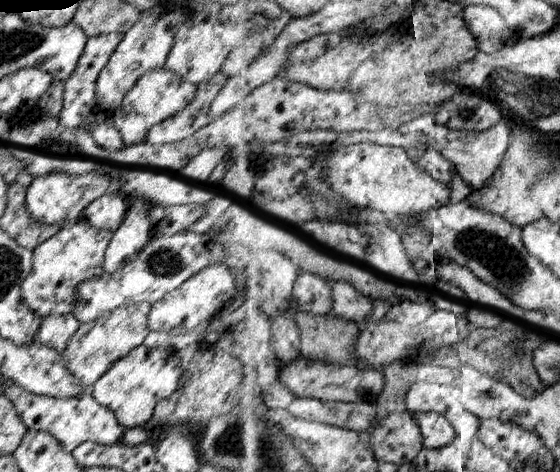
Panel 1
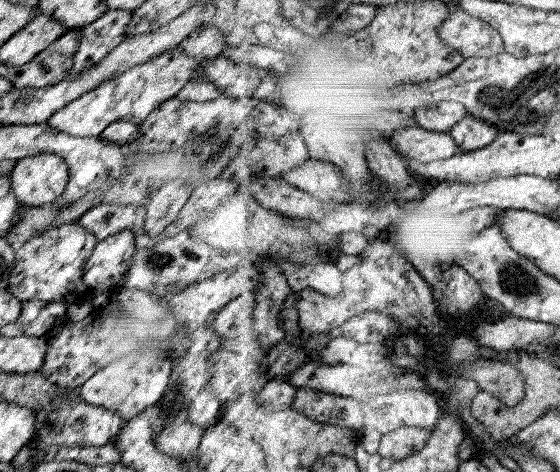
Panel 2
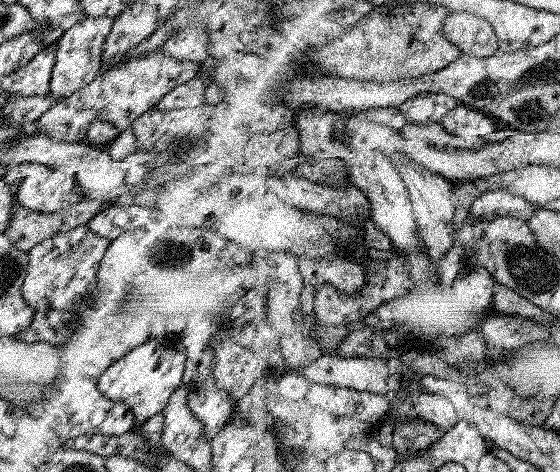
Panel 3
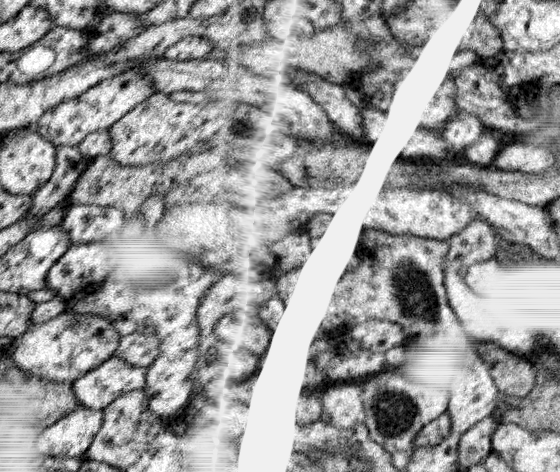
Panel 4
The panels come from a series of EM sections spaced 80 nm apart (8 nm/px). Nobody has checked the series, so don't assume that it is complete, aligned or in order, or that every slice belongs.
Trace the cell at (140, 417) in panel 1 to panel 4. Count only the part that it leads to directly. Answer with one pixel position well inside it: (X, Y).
(99, 390)

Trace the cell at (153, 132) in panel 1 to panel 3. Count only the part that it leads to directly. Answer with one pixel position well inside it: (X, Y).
(189, 95)

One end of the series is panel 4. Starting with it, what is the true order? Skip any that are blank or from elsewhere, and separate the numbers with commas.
4, 2, 3, 1

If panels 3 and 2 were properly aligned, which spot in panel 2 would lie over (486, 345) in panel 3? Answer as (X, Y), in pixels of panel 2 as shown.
(471, 351)

